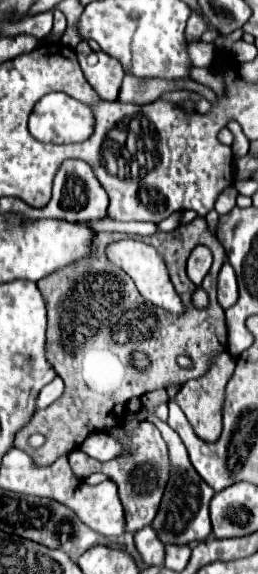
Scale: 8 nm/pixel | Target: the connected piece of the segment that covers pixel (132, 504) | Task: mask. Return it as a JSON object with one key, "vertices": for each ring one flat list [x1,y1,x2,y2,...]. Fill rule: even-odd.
{"vertices":[[142,421,138,425,136,433,128,439,128,445,132,447,130,455,112,459,108,463,98,463,96,459,87,457,82,451,74,451,72,455,68,455,68,459,70,459,70,467,76,477,86,479,92,473,100,471,118,485,120,501,126,511,126,531,134,533,134,531,150,525,154,521,154,515,158,513,158,507,160,507,160,501,164,495,164,487,170,479,170,457,166,451,166,441,162,439,160,431,150,421]]}

